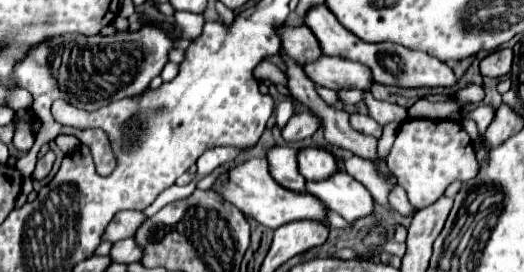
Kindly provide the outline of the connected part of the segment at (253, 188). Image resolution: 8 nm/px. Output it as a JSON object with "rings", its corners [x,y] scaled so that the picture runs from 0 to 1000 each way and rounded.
{"rings":[[[469,585],[454,607],[447,607],[435,629],[435,665],[427,665],[424,680],[408,680],[405,695],[427,739],[435,739],[450,768],[458,768],[469,798],[481,798],[515,842],[527,842],[534,827],[546,827],[546,820],[569,813],[569,805],[618,813],[618,790],[622,790],[622,761],[611,739],[595,732],[595,717],[584,717],[584,710],[565,717],[561,702],[542,702],[542,688],[527,680],[527,665],[519,665],[519,651],[511,643],[508,585]]]}

